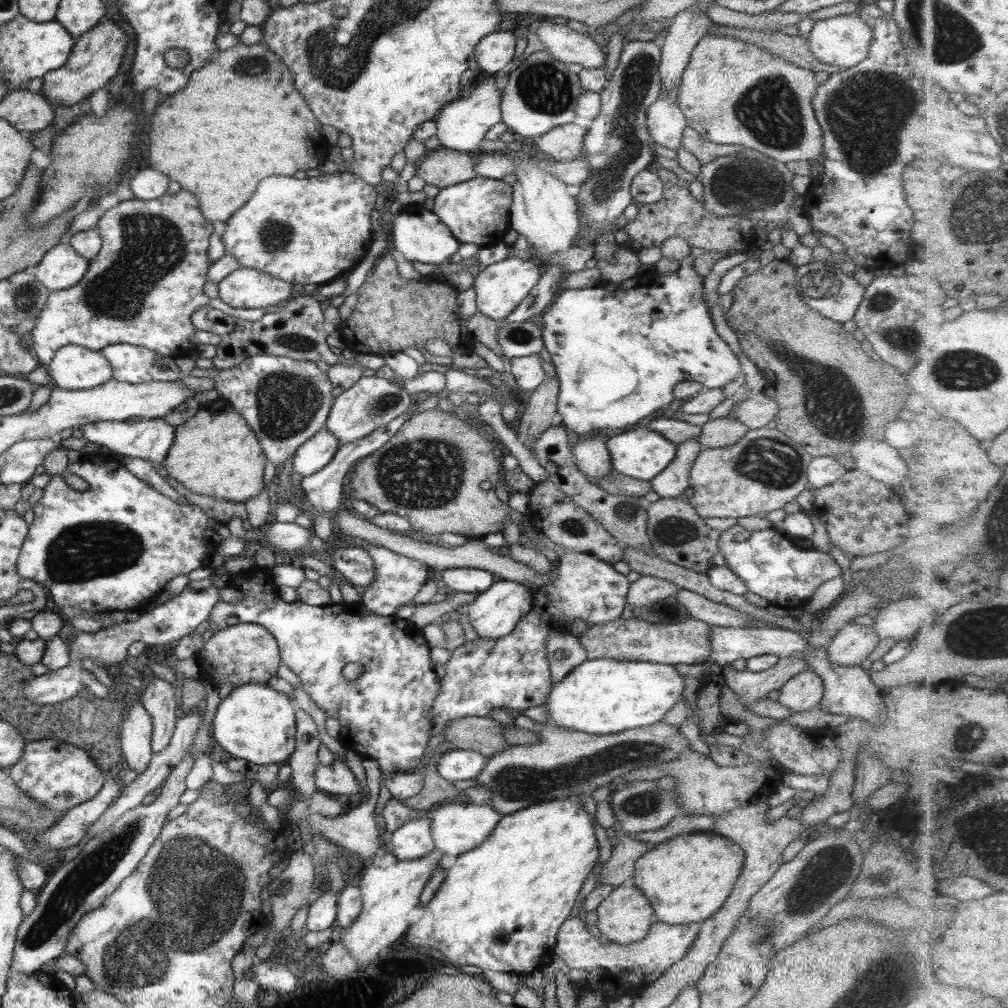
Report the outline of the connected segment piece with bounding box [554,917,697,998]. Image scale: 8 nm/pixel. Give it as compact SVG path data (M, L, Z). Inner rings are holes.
M568 917L557 934L554 955L564 961L568 969L582 968L587 972L588 980L582 980L581 986L589 990L604 990L610 996L637 996L662 976L669 966L676 964L690 950L696 940L695 924L668 925L655 919L646 938L630 945L611 943L588 933L587 925L580 917Z

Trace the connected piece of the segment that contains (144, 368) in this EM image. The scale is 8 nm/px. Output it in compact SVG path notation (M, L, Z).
M112 344L100 351L113 369L113 379L130 384L174 382L185 375L172 357L130 344Z

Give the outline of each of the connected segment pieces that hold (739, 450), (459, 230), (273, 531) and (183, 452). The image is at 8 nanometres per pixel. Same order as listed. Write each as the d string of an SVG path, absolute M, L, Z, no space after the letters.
M762 427L749 431L732 446L724 448L708 448L702 451L690 468L690 483L680 498L688 501L701 517L708 518L742 518L758 512L772 512L784 508L786 503L794 502L796 496L806 490L807 467L812 457L805 448L786 436L778 429Z
M478 176L472 180L440 189L431 211L450 229L459 243L477 244L480 247L485 247L504 240L505 233L511 228L512 201L513 186L504 183L502 180Z
M275 521L266 526L269 531L262 544L268 544L274 548L284 548L286 552L294 551L308 545L310 536L313 535L312 528L304 528L296 523Z
M221 397L218 400L201 404L192 418L175 427L174 444L170 447L164 468L168 476L180 482L187 489L199 495L208 495L216 499L244 503L257 495L265 487L264 467L266 455L254 431L232 406Z

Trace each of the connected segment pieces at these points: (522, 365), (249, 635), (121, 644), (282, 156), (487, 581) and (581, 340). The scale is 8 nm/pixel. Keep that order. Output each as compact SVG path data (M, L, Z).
M539 354L512 358L508 370L514 374L520 390L524 393L536 391L547 378Z
M248 623L217 630L196 656L201 668L200 680L216 680L220 686L230 682L234 688L248 683L267 684L273 676L277 676L281 665L280 649L273 634L263 626Z
M186 587L180 594L171 596L164 604L158 604L154 609L142 610L138 619L123 621L109 629L101 628L95 632L78 632L74 640L68 644L72 663L80 660L101 660L110 665L122 662L127 658L129 646L135 642L143 642L147 646L164 645L173 640L180 640L183 636L194 632L202 622L208 620L212 609L220 601L218 588L191 589Z
M238 42L232 48L221 51L206 66L192 73L190 82L188 82L188 86L184 90L180 90L178 94L170 96L166 102L162 102L156 108L156 112L152 116L152 126L150 126L150 168L160 170L168 178L180 182L182 190L192 192L198 198L198 202L200 202L202 216L211 223L216 222L216 220L227 223L231 219L232 214L234 214L234 210L240 210L250 200L250 196L254 194L258 182L262 178L272 176L272 172L278 174L278 176L294 176L300 170L318 168L328 159L331 145L322 138L320 124L314 118L314 114L308 110L308 104L302 98L302 94L295 90L293 78L294 75L288 70L288 67L273 52L270 52L270 49L263 42L253 44L252 46L246 46L244 43Z
M449 568L435 577L441 578L448 588L456 592L483 593L490 588L496 577L480 568Z
M691 254L684 257L682 262L680 262L679 269L666 275L662 275L656 270L652 272L640 271L636 276L617 285L608 283L604 287L595 285L590 288L566 289L558 296L556 302L551 304L549 310L542 315L541 321L544 327L542 340L546 350L548 350L552 357L551 364L554 366L559 381L557 413L562 416L562 426L568 427L576 432L576 434L581 434L584 437L594 433L603 433L606 430L614 428L622 428L628 424L634 424L634 422L638 422L641 418L646 418L652 413L656 413L663 406L670 405L675 400L673 394L674 387L682 382L682 380L694 380L694 382L700 383L704 387L704 390L721 389L730 383L730 381L736 379L740 373L743 373L736 354L730 350L730 346L716 332L714 320L712 319L707 302L702 298L705 277L700 276L696 272L693 265L694 259L694 255Z

